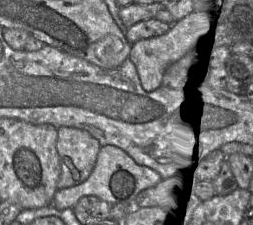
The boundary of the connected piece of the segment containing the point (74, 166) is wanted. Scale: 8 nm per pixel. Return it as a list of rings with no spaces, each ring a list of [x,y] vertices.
[[[75,127],[57,128],[56,149],[60,162],[58,189],[69,188],[88,179],[101,145],[88,131]]]

